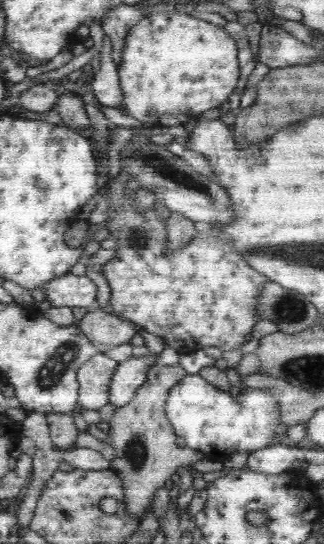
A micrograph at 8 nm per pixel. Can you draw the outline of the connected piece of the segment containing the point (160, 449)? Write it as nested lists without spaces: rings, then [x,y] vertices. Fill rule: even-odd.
[[[159,362],[152,365],[146,381],[138,387],[134,397],[126,405],[117,408],[109,420],[108,441],[116,452],[110,468],[118,474],[124,485],[125,507],[122,510],[131,517],[141,520],[146,515],[156,491],[165,487],[164,483],[178,467],[191,466],[196,461],[204,460],[204,455],[198,450],[176,444],[177,435],[165,410],[170,389],[186,374],[180,364],[166,366]]]

